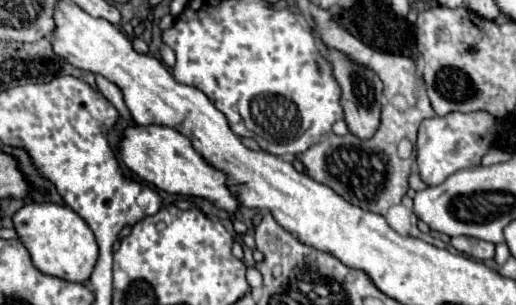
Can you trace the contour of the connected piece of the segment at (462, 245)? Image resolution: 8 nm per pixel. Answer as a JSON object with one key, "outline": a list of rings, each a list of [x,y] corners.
{"outline":[[[454,236],[450,238],[450,246],[456,248],[462,254],[468,254],[476,260],[488,260],[494,258],[494,244],[478,240],[478,238],[470,238],[470,236]]]}

